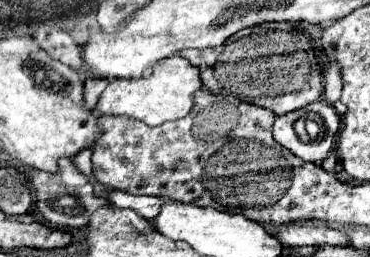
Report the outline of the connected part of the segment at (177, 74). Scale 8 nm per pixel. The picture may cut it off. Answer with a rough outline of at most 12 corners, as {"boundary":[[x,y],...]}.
{"boundary":[[183,57],[157,61],[145,79],[115,79],[101,115],[145,125],[181,119],[201,77]]}

